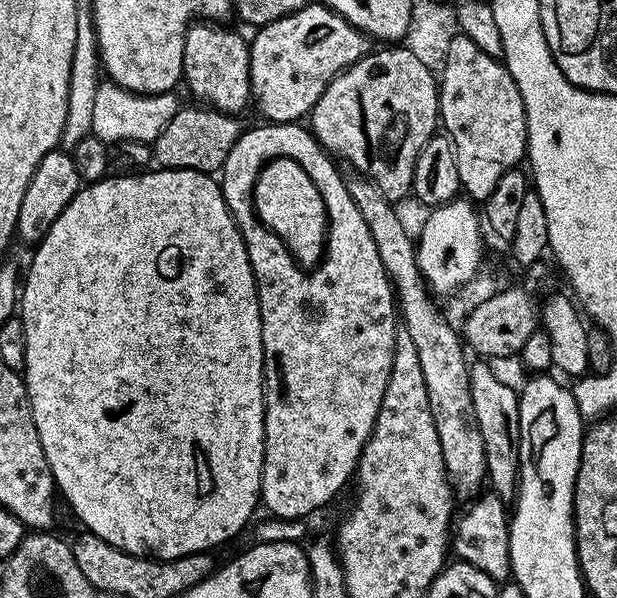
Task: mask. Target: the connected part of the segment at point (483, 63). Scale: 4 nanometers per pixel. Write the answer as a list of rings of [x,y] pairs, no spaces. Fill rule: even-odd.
[[[457,33],[450,43],[448,60],[438,79],[438,90],[439,122],[454,141],[463,194],[472,201],[486,200],[498,189],[504,173],[517,170],[525,162],[528,126],[522,93],[503,62],[484,53],[463,33]]]

